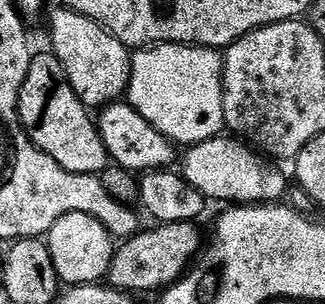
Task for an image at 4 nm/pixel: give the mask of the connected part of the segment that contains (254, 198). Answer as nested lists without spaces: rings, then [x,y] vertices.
[[[217,137],[189,146],[183,152],[182,174],[187,183],[198,189],[205,200],[225,199],[228,205],[255,205],[275,203],[285,198],[290,179],[279,171],[275,162],[269,161],[261,152],[235,138]]]

